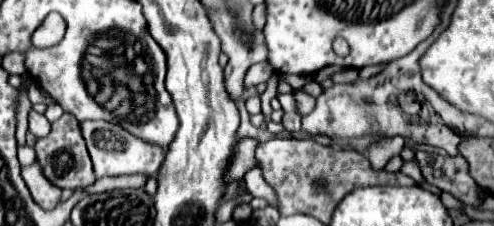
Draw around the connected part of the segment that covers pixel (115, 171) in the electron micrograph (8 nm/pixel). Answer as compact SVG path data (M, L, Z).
M87 120L81 124L83 138L87 142L91 160L93 160L93 170L95 176L121 176L121 174L155 174L163 160L165 160L165 150L157 144L149 144L133 134L129 134L125 128L105 122L105 120Z

